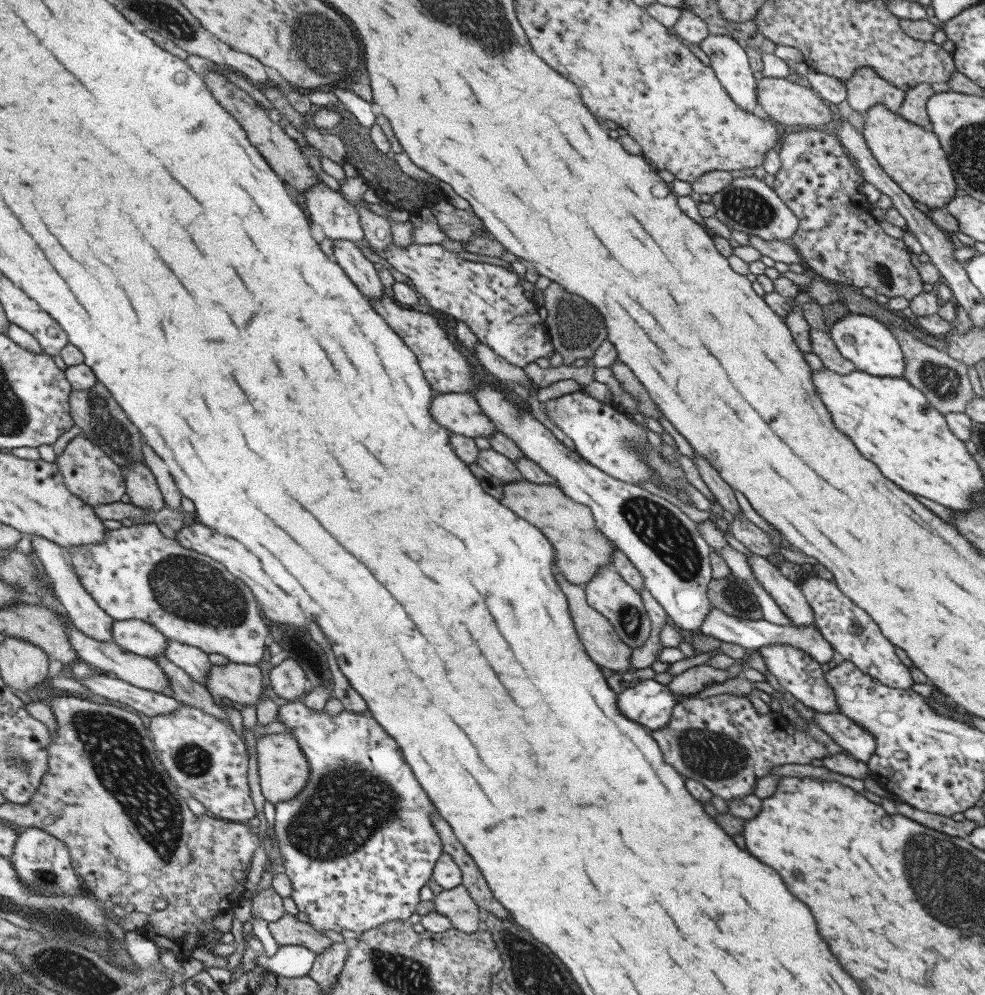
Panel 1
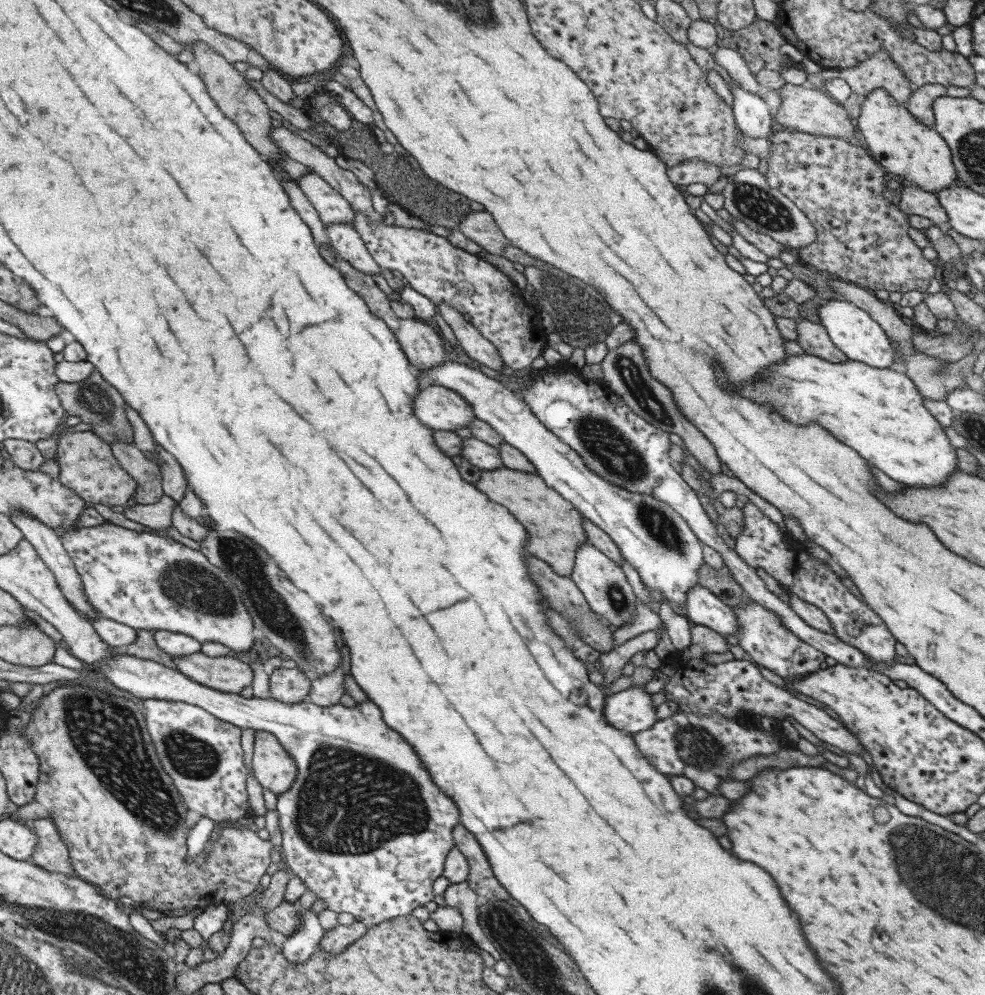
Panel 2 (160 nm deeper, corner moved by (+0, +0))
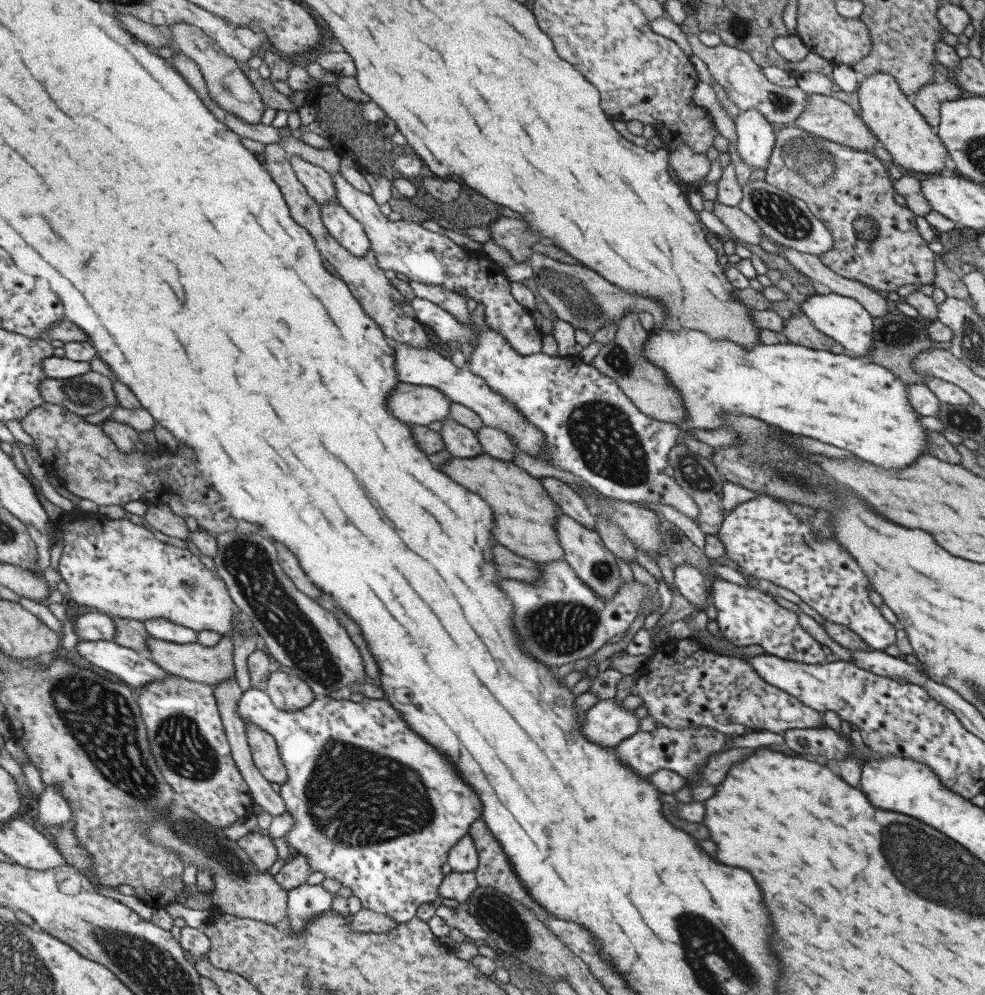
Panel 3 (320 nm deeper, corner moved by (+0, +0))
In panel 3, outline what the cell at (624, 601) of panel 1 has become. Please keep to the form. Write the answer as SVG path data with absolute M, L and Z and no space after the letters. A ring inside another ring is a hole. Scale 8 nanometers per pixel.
M565 513L558 514L554 529L557 542L563 551L564 561L591 589L591 592L595 592L595 596L601 598L601 602L609 602L617 594L617 589L623 582L619 577L619 571L617 571L614 554L605 548L600 536L595 531L583 526L579 521L573 520L573 517L567 516Z

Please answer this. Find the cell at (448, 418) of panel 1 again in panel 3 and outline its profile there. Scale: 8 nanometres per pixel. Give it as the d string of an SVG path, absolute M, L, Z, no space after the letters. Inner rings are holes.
M399 383L386 398L386 410L408 425L426 426L444 419L451 402L435 388Z

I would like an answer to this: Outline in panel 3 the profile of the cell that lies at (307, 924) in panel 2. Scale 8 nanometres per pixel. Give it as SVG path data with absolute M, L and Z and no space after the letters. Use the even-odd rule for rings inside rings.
M303 883L289 890L286 898L289 932L301 934L307 921L329 909L332 897L320 884Z

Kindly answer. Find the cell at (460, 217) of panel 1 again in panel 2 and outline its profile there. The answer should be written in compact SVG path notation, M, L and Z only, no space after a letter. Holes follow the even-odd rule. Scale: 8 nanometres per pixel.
M471 211L459 223L463 236L473 240L489 254L502 254L502 248L510 244L498 229L493 217L487 211Z

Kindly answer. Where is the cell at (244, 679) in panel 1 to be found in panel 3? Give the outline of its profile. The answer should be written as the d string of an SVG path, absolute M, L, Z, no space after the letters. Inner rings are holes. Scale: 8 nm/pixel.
M221 636L219 642L210 647L195 643L175 644L171 641L147 637L144 642L148 652L146 657L151 659L161 670L171 675L203 683L214 688L224 680L234 677L234 664L232 663L232 639Z

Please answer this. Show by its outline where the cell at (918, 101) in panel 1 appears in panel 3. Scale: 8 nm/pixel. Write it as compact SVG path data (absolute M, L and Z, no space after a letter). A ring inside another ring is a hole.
M941 80L924 84L911 97L911 101L923 120L935 129L939 125L940 104L960 97L961 89L955 83Z

